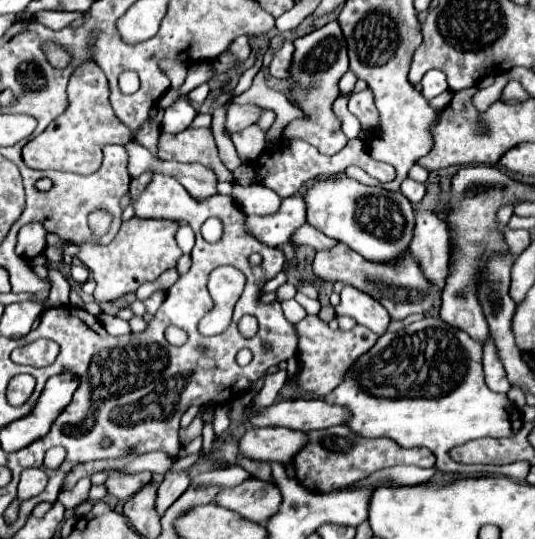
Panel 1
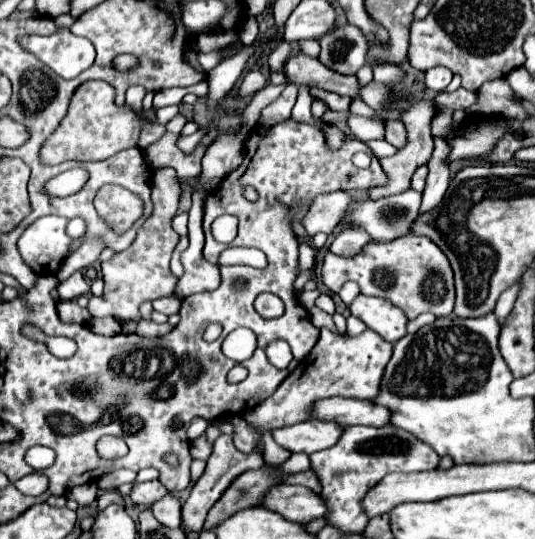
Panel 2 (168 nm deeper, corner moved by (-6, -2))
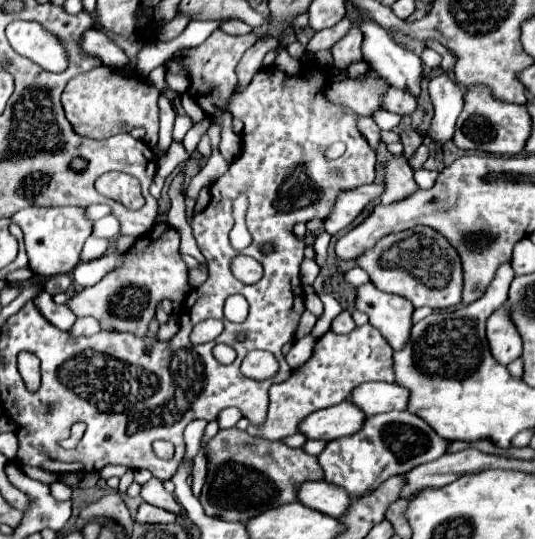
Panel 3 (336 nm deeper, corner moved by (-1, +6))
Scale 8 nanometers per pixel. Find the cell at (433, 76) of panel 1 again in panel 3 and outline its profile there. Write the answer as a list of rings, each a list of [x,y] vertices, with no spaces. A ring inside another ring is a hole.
[[[425,47],[425,51],[421,53],[421,59],[423,59],[423,63],[425,63],[429,69],[439,69],[439,67],[441,67],[441,55],[435,53],[435,51],[429,49],[429,47]]]

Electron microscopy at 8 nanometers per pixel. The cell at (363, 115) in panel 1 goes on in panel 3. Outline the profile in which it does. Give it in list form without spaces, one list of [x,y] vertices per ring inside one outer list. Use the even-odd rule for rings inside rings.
[[[403,131],[399,137],[401,137],[401,143],[405,147],[407,157],[411,157],[411,153],[421,145],[421,137],[417,131]]]

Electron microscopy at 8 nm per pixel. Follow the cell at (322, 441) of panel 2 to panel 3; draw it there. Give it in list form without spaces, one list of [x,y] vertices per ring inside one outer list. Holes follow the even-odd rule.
[[[343,401],[305,417],[299,423],[299,433],[303,433],[307,439],[333,441],[357,431],[357,427],[361,427],[361,419],[365,419],[363,411]]]

